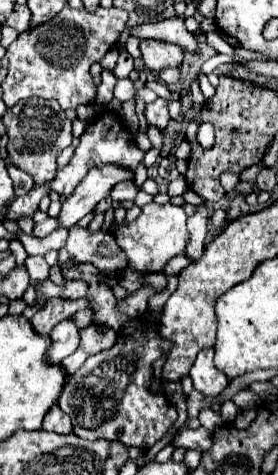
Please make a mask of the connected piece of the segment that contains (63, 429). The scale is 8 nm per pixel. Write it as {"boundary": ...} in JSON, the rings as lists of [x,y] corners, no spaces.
{"boundary":[[[54,405],[50,409],[50,413],[44,417],[42,429],[52,431],[52,433],[60,433],[60,435],[68,435],[68,433],[72,433],[72,423],[70,423],[70,417],[64,415],[58,405]]]}

